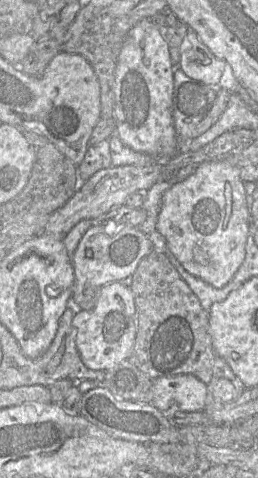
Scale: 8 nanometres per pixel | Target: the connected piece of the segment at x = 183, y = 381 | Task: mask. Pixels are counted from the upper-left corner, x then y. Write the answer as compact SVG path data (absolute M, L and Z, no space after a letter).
M191 374L152 379L151 404L163 415L172 404L182 412L203 411L206 396L207 385Z

